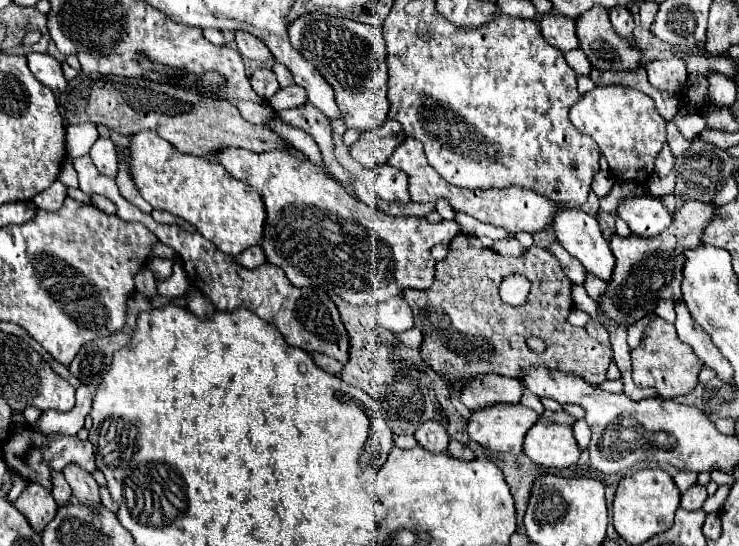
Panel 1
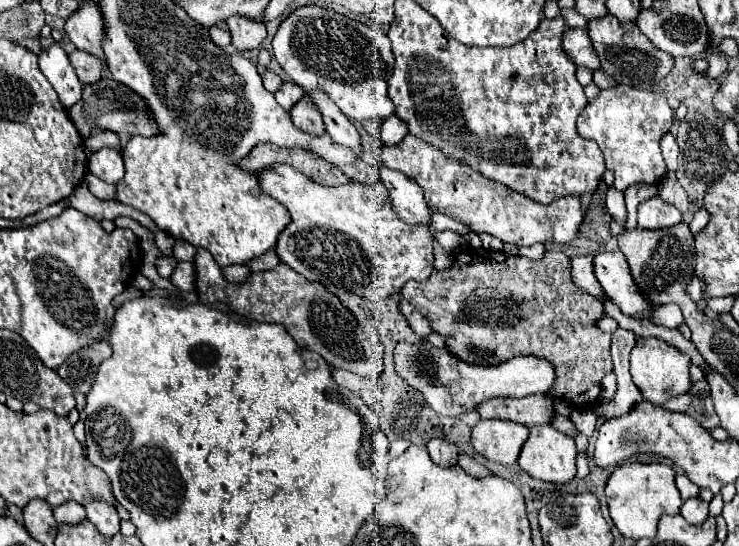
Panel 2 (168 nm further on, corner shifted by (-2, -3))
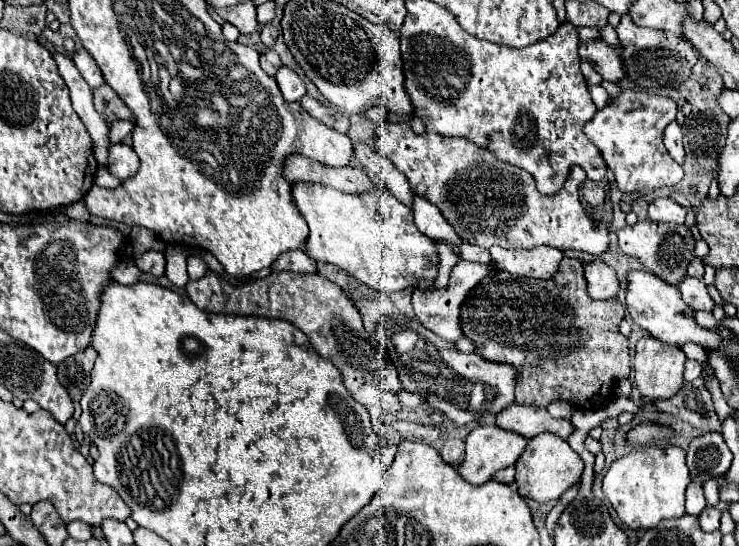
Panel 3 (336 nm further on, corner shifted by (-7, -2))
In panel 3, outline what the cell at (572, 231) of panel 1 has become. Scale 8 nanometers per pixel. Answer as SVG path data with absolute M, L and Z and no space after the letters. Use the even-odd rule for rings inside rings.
M629 270L627 272L627 286L625 286L625 308L631 314L633 322L639 324L643 330L647 330L651 336L659 338L661 342L681 346L685 342L697 342L707 350L719 348L721 340L713 330L705 330L695 324L693 310L681 300L679 288L655 278L651 272L643 270Z

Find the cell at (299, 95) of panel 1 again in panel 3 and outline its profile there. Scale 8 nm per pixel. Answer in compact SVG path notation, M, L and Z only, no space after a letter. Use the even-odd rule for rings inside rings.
M283 66L275 76L279 90L287 102L297 102L305 96L305 82L287 66Z

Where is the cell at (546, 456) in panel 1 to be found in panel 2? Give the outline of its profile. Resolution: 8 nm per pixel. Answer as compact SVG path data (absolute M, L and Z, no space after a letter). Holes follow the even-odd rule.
M552 425L532 427L526 443L522 445L518 465L524 473L528 473L534 479L548 481L548 483L568 483L576 477L576 445L574 439L556 431Z

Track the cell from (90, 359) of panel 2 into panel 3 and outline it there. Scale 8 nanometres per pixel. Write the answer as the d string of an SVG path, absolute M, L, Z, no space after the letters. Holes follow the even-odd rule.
M89 346L83 352L67 358L63 364L57 366L59 382L67 388L67 392L71 394L71 398L75 402L83 396L83 392L91 384L91 370L93 370L93 364L95 364L97 356L99 354Z

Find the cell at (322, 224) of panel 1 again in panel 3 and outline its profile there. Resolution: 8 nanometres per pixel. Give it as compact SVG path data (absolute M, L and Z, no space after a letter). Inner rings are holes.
M303 182L291 184L291 196L295 206L299 208L301 216L309 224L309 236L305 240L305 252L315 262L329 262L345 270L349 276L357 278L359 282L379 290L379 292L399 292L409 286L415 286L419 280L435 280L437 278L437 266L439 266L439 254L437 254L437 242L423 236L417 226L413 224L411 208L403 202L397 202L397 198L391 194L389 188L373 188L367 194L345 194L339 190L333 190L331 186L323 184L311 184L307 186Z

